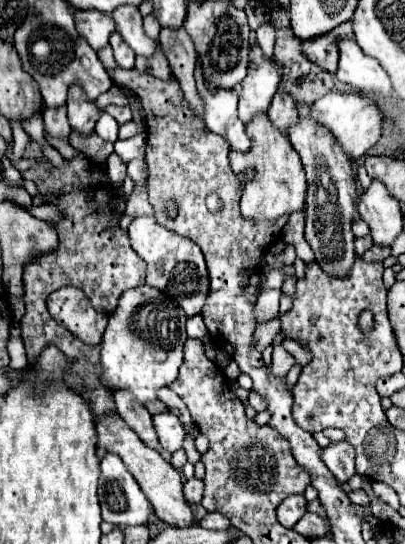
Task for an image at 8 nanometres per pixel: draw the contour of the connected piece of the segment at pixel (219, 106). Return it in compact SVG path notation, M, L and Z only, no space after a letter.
M196 65L196 83L198 91L204 99L204 123L212 133L224 137L234 151L248 153L250 139L246 135L245 125L238 119L238 93L232 91L216 91L210 93L204 79L200 65Z

